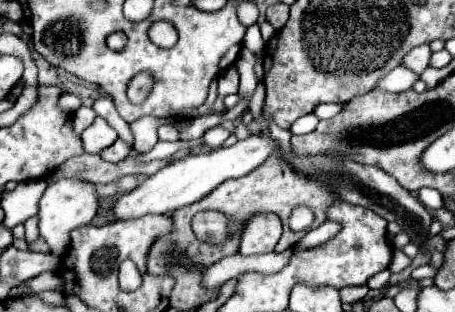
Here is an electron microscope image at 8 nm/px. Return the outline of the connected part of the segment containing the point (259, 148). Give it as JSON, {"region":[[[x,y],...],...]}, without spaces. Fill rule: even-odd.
{"region":[[[250,135],[244,141],[238,141],[232,147],[220,147],[206,155],[188,155],[180,161],[174,161],[148,177],[140,187],[130,191],[128,195],[120,197],[114,203],[114,217],[116,219],[134,219],[148,213],[172,213],[184,205],[196,203],[198,199],[206,197],[214,191],[220,183],[228,179],[238,179],[262,165],[274,151],[278,149],[278,141],[266,135]]]}

